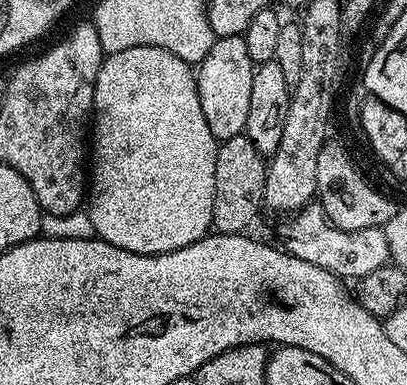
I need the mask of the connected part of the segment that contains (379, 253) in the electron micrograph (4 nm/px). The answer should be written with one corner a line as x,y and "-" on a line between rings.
308,204
286,218
289,219
279,226
282,249
301,260
309,260
309,264
317,264
317,268
325,268
325,272
333,272
338,278
358,280
388,265
391,253
380,227
342,230
327,219
323,207
318,204

